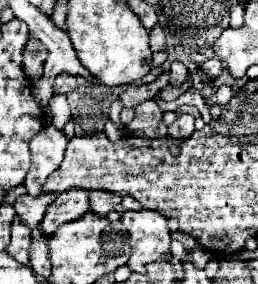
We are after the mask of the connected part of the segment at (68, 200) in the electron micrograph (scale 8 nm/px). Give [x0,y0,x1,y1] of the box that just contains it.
[41,191,87,235]

